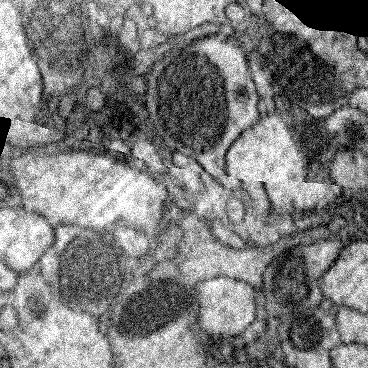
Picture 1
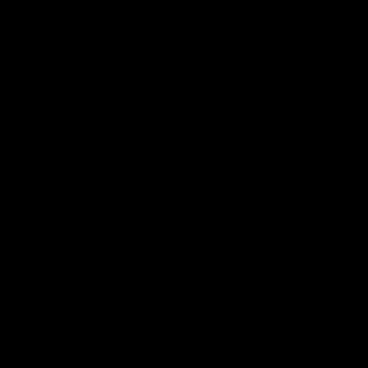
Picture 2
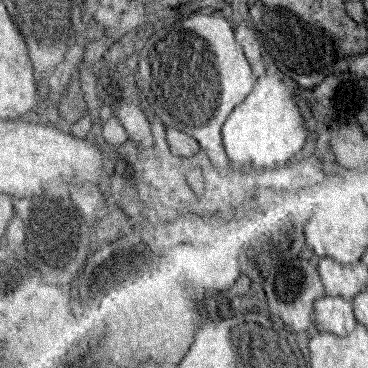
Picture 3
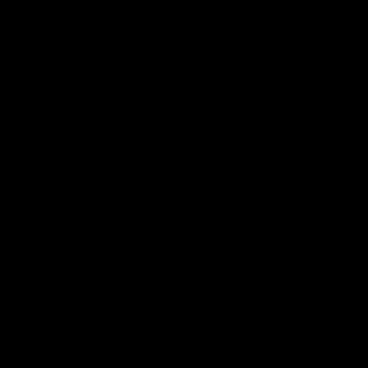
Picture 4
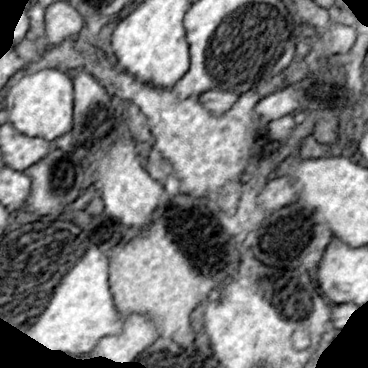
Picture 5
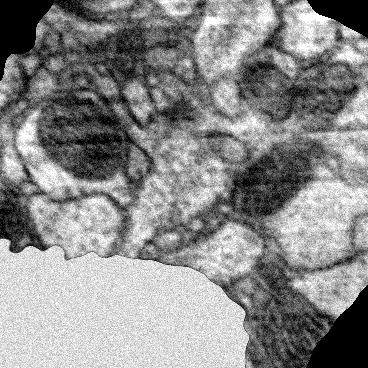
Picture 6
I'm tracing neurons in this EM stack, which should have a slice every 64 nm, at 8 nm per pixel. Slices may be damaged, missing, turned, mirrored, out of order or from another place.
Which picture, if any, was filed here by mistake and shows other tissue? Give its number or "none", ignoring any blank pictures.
none

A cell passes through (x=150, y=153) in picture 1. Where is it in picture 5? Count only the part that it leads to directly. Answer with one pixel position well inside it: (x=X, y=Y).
(x=272, y=107)

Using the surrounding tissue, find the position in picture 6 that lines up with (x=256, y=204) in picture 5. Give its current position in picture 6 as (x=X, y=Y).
(x=241, y=123)

